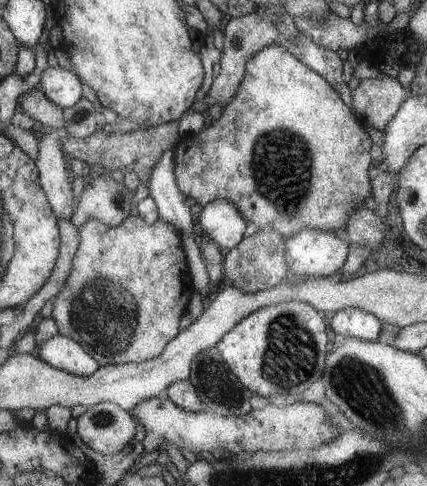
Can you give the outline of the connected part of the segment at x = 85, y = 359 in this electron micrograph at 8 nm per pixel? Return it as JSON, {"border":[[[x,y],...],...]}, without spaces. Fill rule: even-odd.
{"border":[[[58,334],[39,344],[35,356],[51,367],[73,375],[89,375],[99,367],[75,340]]]}

